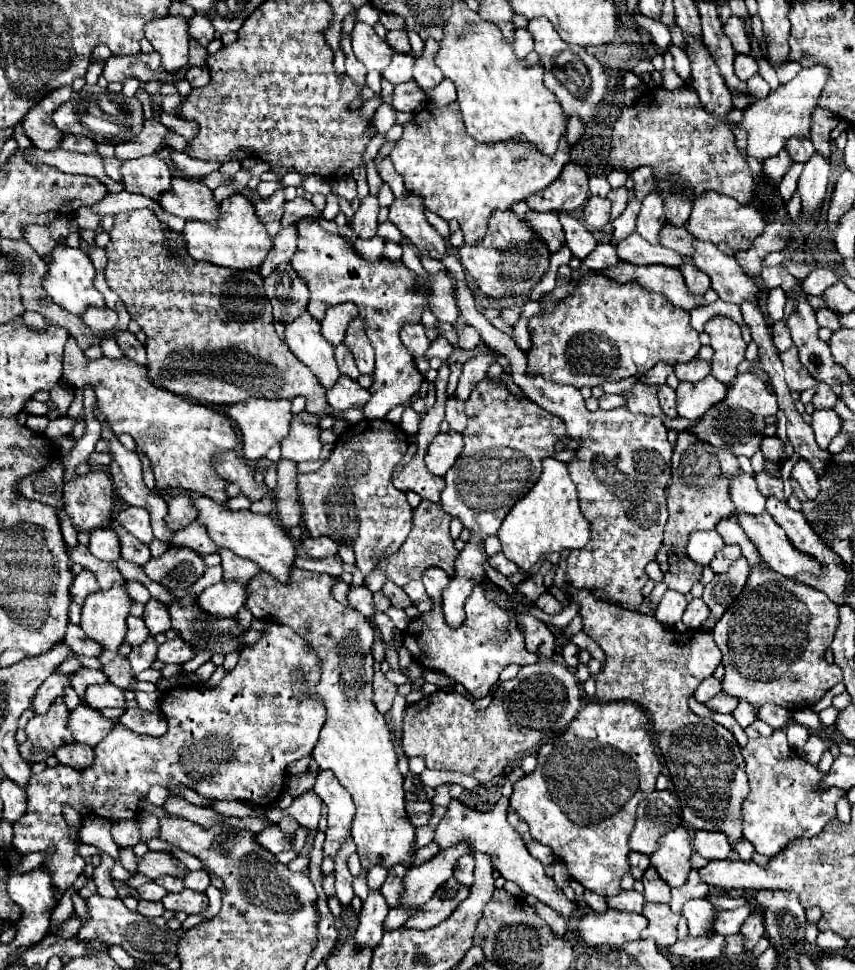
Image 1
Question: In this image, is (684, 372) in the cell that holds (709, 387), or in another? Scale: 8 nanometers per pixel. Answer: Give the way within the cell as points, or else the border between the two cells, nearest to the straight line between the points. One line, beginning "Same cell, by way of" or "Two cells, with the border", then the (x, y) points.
Two cells, with the border (679, 382), (696, 383), (706, 378), (706, 376), (711, 375)

